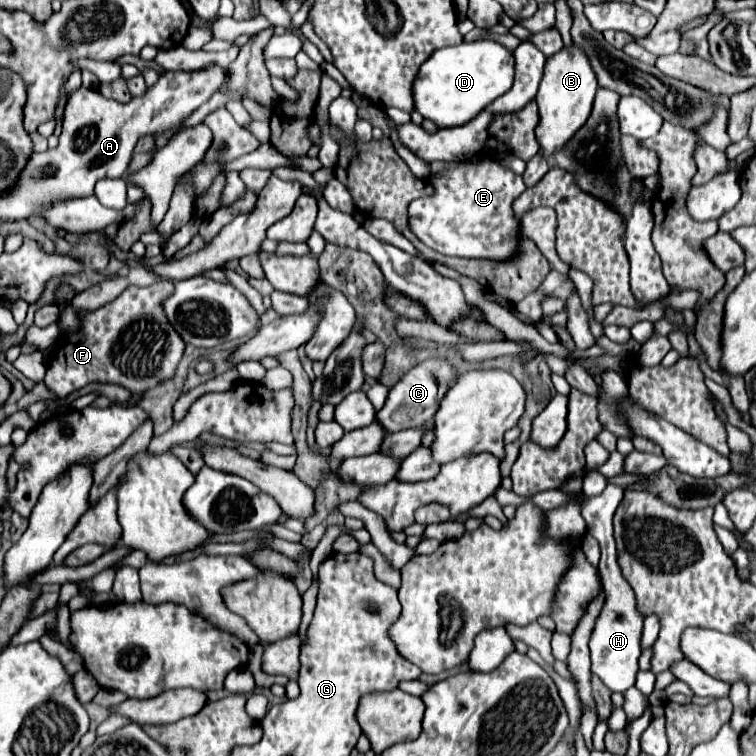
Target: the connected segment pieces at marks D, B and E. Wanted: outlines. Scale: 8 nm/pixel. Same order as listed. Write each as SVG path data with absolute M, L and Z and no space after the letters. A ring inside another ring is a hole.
M479 39L471 43L461 43L453 47L445 47L435 51L427 63L423 63L415 87L415 111L419 111L425 119L437 123L437 127L457 127L471 121L479 111L483 111L489 103L501 97L507 89L511 89L515 77L515 57L505 45Z
M569 45L551 55L545 63L545 75L539 85L537 93L537 105L539 105L539 125L535 129L535 135L541 143L543 157L549 157L551 151L557 147L563 147L571 135L583 127L587 121L587 115L591 113L591 103L597 91L597 77L589 63L587 53L579 45Z
M481 155L477 161L433 173L429 183L435 193L409 205L409 227L427 247L449 257L491 261L511 261L519 253L521 229L511 205L527 189L521 175Z

